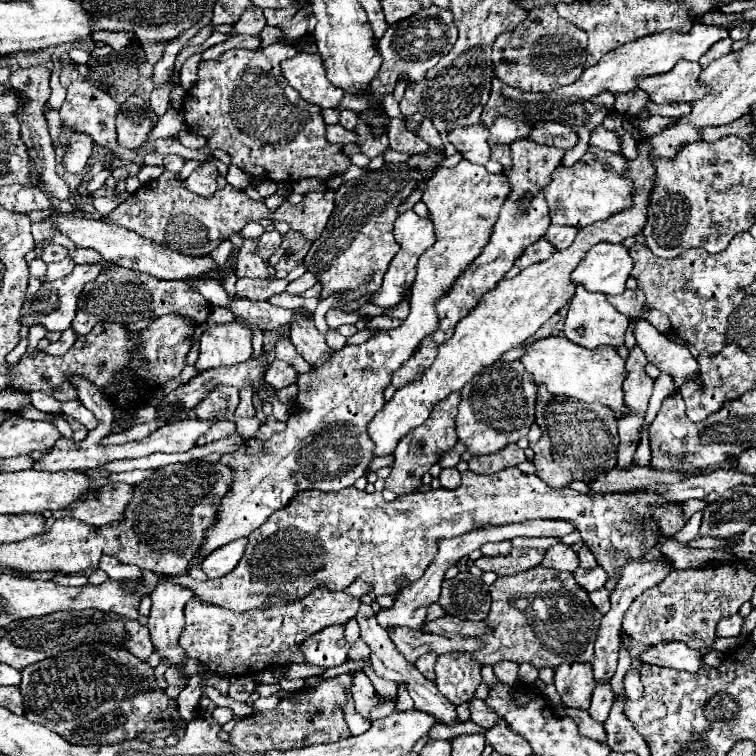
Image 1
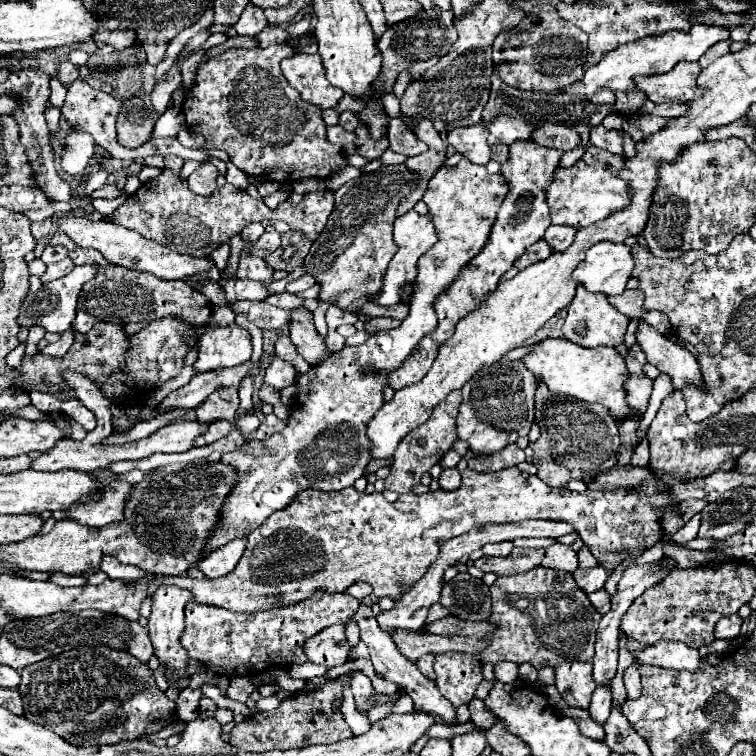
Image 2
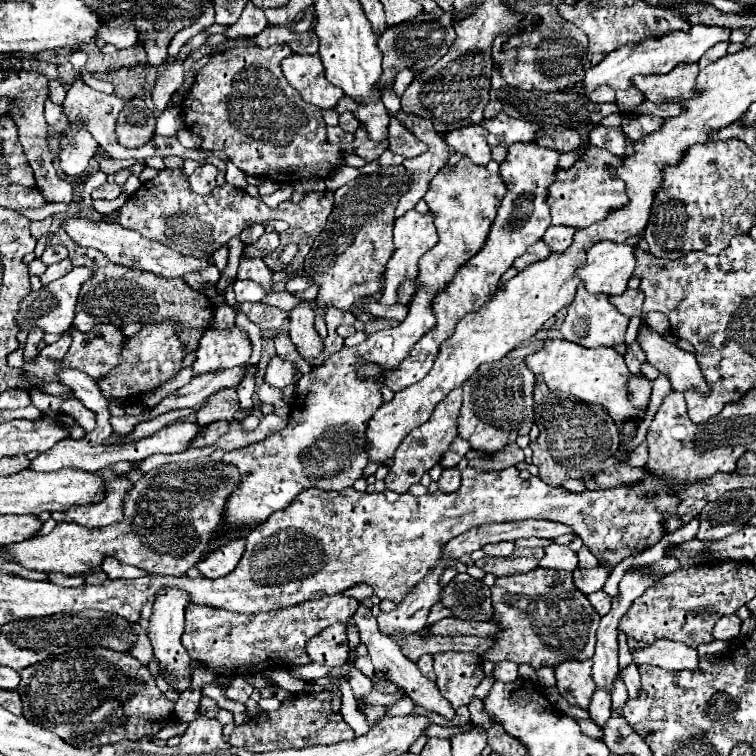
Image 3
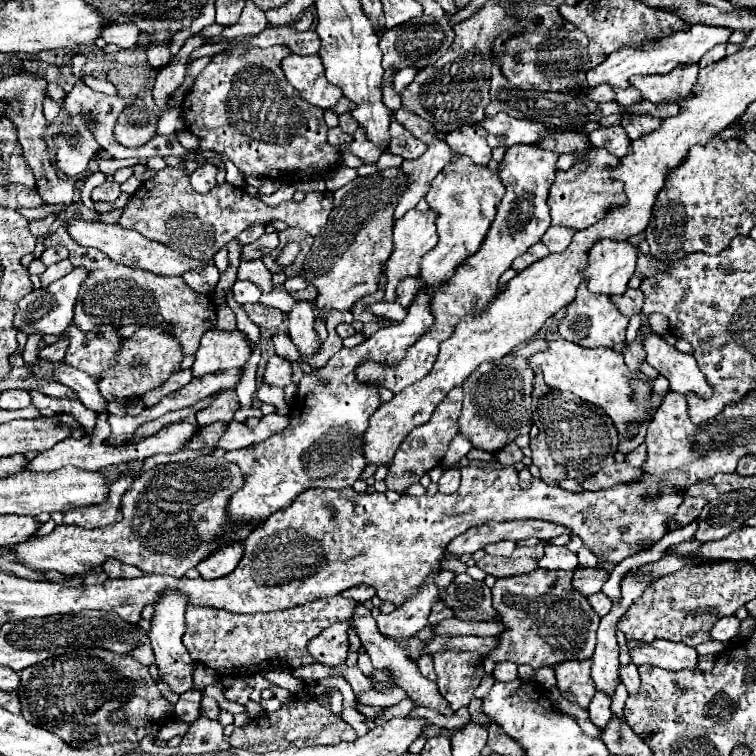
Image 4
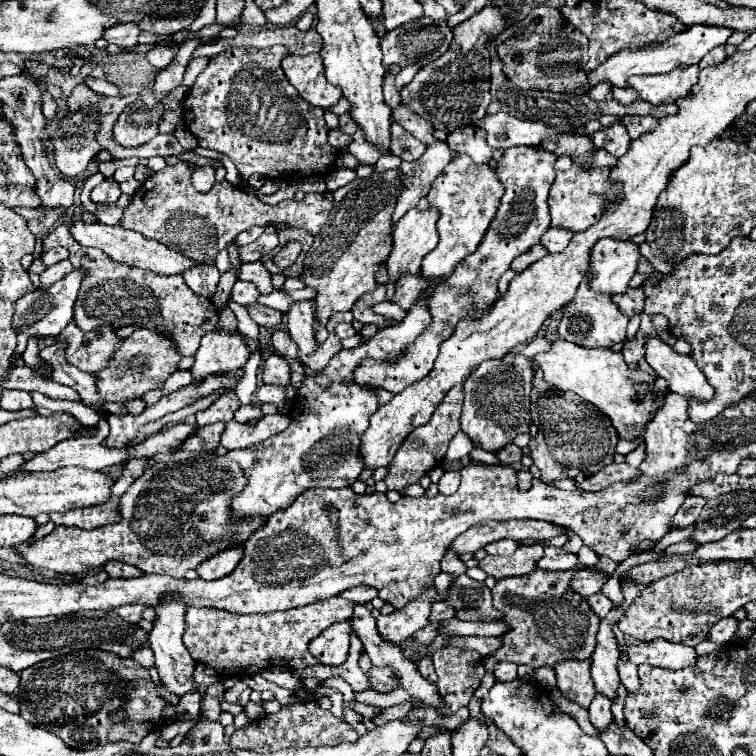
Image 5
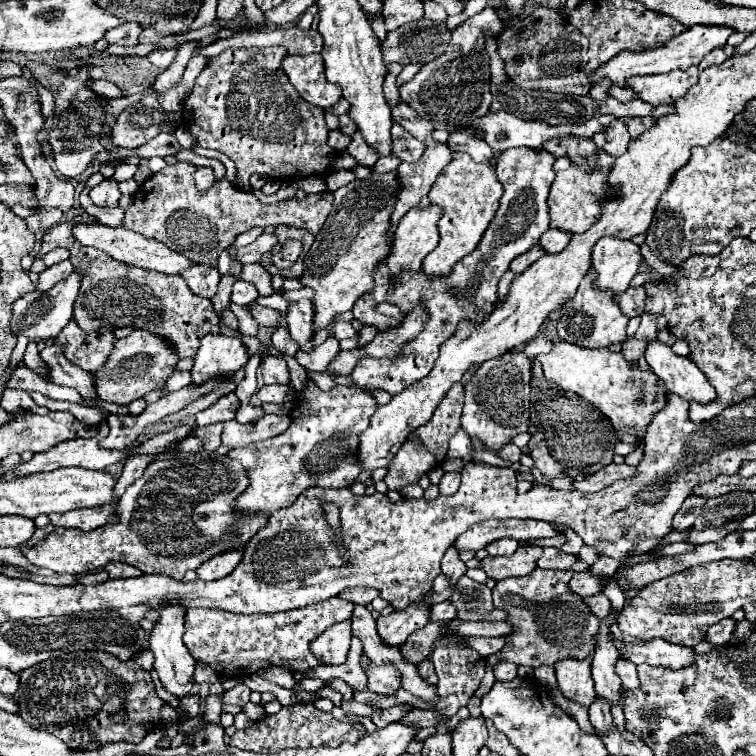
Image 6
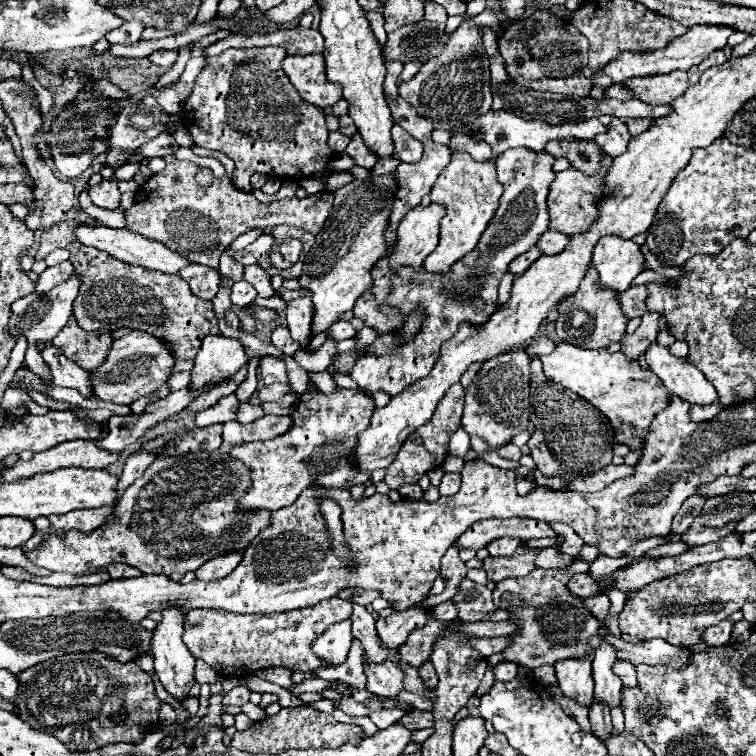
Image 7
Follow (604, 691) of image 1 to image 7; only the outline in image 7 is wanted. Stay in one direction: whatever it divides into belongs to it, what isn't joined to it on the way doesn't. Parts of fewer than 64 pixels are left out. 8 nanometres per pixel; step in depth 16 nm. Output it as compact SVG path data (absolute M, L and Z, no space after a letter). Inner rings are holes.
M594 702L590 710L590 724L598 738L606 738L612 732L612 718L610 718L610 706L604 702Z

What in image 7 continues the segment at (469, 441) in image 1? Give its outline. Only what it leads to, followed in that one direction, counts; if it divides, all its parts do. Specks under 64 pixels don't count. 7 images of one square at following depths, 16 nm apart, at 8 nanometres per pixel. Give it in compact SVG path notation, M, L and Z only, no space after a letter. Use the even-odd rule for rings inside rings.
M510 350L504 352L488 362L482 364L478 374L474 376L472 384L466 388L466 404L464 404L464 414L462 414L462 428L470 436L480 436L492 450L498 450L506 446L516 434L524 432L528 426L528 416L530 416L530 358L522 350Z

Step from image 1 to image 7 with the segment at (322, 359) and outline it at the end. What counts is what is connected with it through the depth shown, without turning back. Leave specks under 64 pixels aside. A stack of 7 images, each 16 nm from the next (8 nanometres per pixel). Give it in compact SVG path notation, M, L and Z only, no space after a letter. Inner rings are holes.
M300 298L288 302L286 308L286 324L292 334L292 338L300 344L304 352L310 350L312 342L312 300L310 298Z

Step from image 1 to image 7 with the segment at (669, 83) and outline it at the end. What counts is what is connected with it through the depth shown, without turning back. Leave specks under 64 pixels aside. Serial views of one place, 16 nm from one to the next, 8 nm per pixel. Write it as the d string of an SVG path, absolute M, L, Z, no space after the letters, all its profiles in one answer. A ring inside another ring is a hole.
M692 66L686 72L674 70L656 76L634 76L628 78L624 84L642 102L658 106L658 104L672 104L672 100L676 100L676 96L682 96L692 84L698 82L698 78L700 78L700 70Z

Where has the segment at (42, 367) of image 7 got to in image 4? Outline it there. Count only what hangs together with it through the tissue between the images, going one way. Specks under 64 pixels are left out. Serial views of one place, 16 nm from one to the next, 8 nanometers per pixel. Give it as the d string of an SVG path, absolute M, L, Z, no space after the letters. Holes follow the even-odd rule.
M36 332L28 336L28 342L26 342L26 348L24 348L24 360L26 362L32 362L32 360L38 360L38 342L42 340L42 334Z

